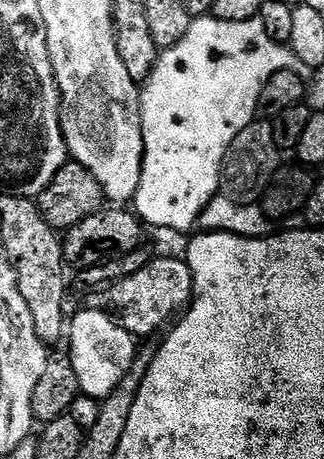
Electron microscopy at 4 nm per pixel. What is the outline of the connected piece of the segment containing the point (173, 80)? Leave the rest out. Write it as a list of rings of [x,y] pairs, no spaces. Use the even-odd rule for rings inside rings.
[[[213,16],[194,18],[181,43],[177,43],[172,49],[162,50],[161,56],[151,69],[150,75],[146,81],[142,82],[141,92],[139,94],[139,110],[141,111],[141,123],[143,124],[143,170],[141,171],[141,181],[137,187],[137,193],[133,202],[134,212],[137,214],[144,226],[155,229],[172,229],[175,233],[190,234],[199,224],[199,216],[203,209],[216,197],[219,190],[219,176],[223,161],[226,159],[226,153],[229,151],[230,144],[242,130],[247,127],[251,121],[256,120],[259,112],[259,96],[261,87],[270,77],[277,75],[277,71],[286,69],[295,69],[297,62],[294,53],[287,45],[279,45],[265,31],[265,27],[259,22],[258,17],[249,19],[245,23],[221,23],[221,19]]]

